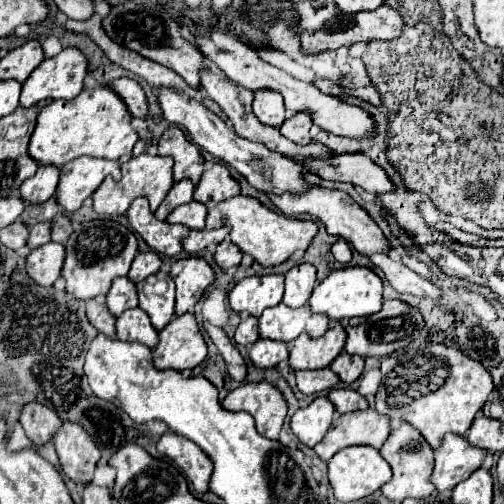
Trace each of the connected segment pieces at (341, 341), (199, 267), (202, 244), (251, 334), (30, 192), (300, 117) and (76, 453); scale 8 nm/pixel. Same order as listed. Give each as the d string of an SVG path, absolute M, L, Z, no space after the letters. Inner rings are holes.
M337 322L323 336L299 336L289 344L289 364L293 370L317 370L329 366L345 348L347 332Z
M197 256L175 262L169 274L177 286L177 302L175 302L177 316L189 312L199 302L207 286L215 282L213 268L203 258Z
M191 230L191 234L183 238L183 248L189 254L197 254L199 250L205 250L209 244L213 244L213 234L207 230Z
M247 316L241 320L241 324L235 330L235 342L241 346L249 346L259 338L257 332L257 318L255 316Z
M41 166L35 176L21 184L21 198L33 204L45 202L55 194L59 184L59 168L55 166Z
M297 112L295 116L287 118L283 124L281 124L281 134L285 138L289 138L291 142L295 144L307 144L311 142L311 136L309 136L309 130L311 130L311 116L307 112Z
M63 420L61 428L53 436L55 450L63 472L77 484L85 484L93 478L93 468L101 458L99 448L83 428L73 420Z

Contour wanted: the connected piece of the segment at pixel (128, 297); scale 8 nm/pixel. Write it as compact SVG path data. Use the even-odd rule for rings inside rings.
M121 276L111 284L111 290L107 292L107 308L113 316L121 316L125 310L137 306L137 288L127 278Z

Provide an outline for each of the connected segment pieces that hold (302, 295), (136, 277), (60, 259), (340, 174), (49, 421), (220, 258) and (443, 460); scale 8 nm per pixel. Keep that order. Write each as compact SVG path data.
M303 262L303 264L297 264L295 268L291 268L285 274L283 302L291 308L303 306L309 300L313 288L315 288L315 280L317 280L315 276L317 276L317 270L309 262Z
M153 250L139 252L131 264L129 278L137 284L137 282L143 282L149 274L159 272L159 268L161 268L161 258L157 256L157 252L153 252Z
M57 242L43 244L27 256L27 274L43 286L51 286L59 276L65 262L65 246Z
M339 154L331 164L311 164L311 172L319 174L325 180L349 182L353 186L361 186L373 194L393 192L395 184L387 176L387 172L377 166L365 154Z
M29 402L21 408L19 422L33 444L45 444L51 440L53 432L59 428L61 418L41 402Z
M225 238L221 244L217 244L215 262L223 270L229 270L233 266L239 266L239 262L241 262L241 250L229 238Z
M459 434L443 436L439 450L435 450L435 472L431 476L439 492L455 488L459 482L467 480L485 460L487 450L477 448Z

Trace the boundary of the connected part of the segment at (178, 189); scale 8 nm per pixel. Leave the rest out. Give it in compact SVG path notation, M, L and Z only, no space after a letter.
M183 178L183 180L175 182L175 184L173 184L173 188L169 190L169 194L165 196L165 200L159 204L159 208L157 208L155 216L157 216L159 220L165 220L165 218L167 218L167 214L169 214L175 206L191 202L191 200L193 200L193 192L195 192L195 186L193 186L193 182L191 182L191 180Z

